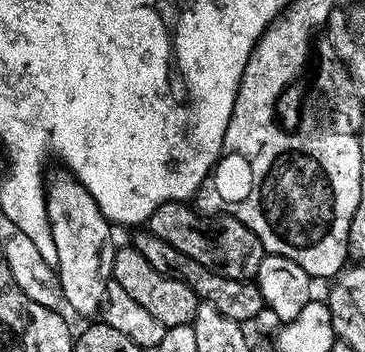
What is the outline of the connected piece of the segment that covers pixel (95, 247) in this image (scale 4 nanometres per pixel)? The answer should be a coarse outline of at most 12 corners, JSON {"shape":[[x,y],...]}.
{"shape":[[65,169],[46,221],[65,306],[97,316],[114,273],[112,224]]}

